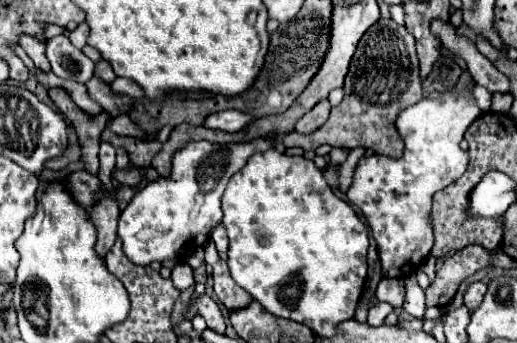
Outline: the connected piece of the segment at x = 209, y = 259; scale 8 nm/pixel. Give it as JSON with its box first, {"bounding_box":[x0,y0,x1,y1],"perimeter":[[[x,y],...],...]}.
{"bounding_box":[205,242,253,312],"perimeter":[[[207,242],[207,248],[205,248],[205,262],[213,266],[213,282],[215,282],[215,294],[217,298],[225,304],[225,308],[229,312],[233,310],[241,310],[245,306],[249,306],[253,302],[251,294],[247,294],[229,274],[229,268],[227,268],[227,262],[219,258],[219,252],[215,250],[215,244]]]}

